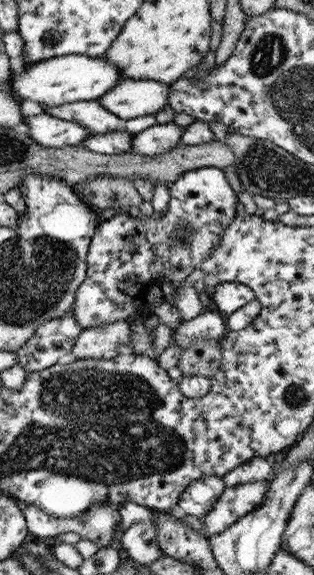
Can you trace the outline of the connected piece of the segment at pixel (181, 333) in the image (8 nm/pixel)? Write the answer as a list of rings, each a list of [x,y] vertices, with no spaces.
[[[205,312],[192,320],[180,323],[171,331],[171,337],[174,344],[178,344],[182,351],[186,351],[192,338],[220,339],[225,331],[223,315],[219,312]]]

